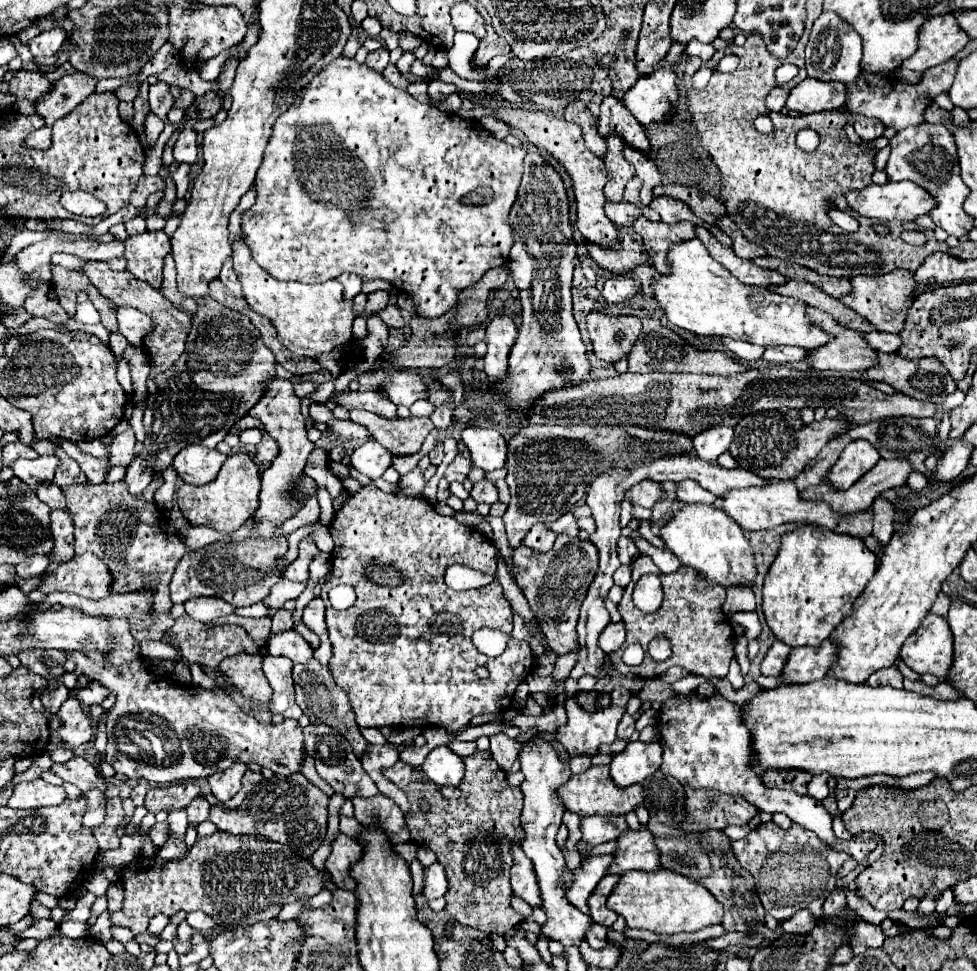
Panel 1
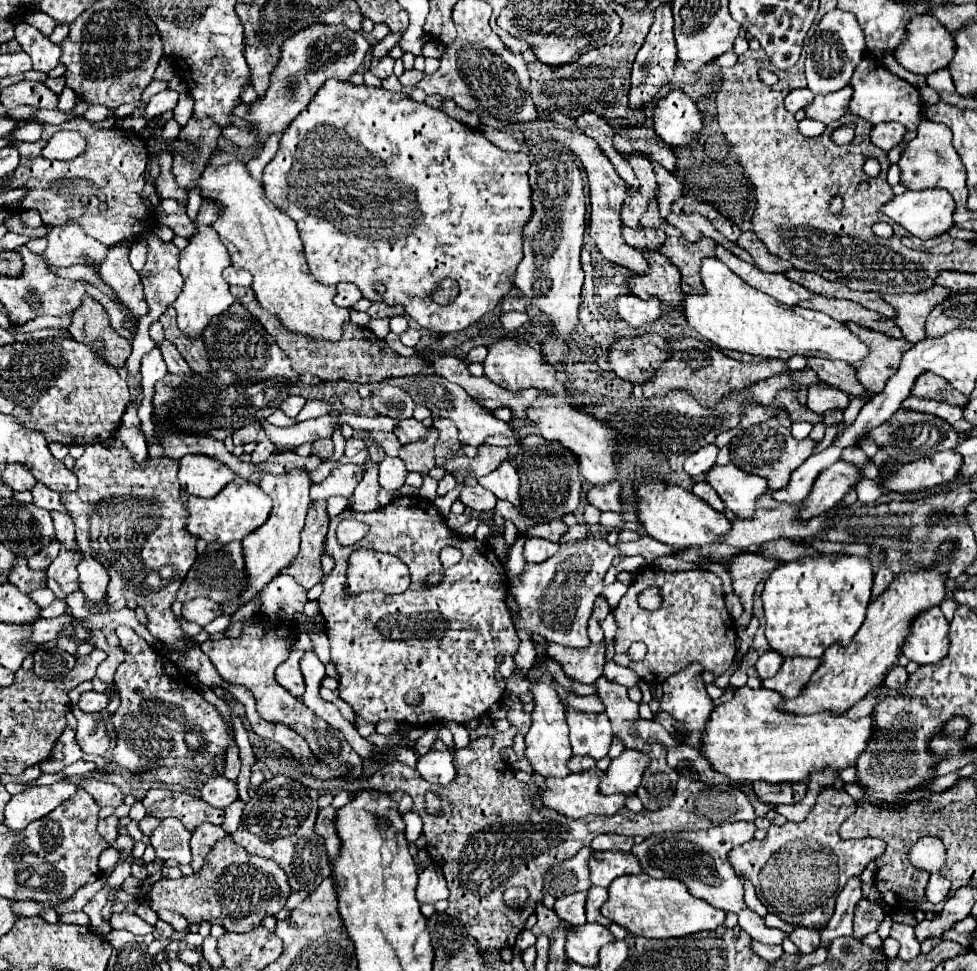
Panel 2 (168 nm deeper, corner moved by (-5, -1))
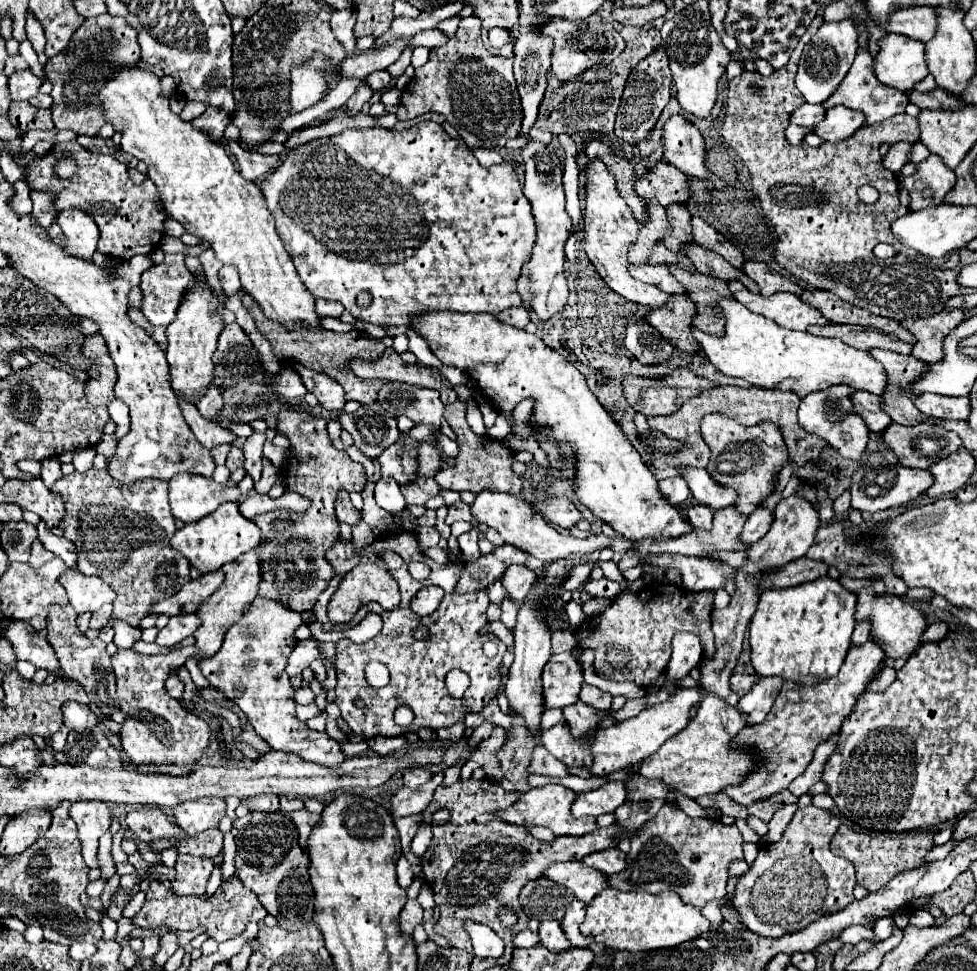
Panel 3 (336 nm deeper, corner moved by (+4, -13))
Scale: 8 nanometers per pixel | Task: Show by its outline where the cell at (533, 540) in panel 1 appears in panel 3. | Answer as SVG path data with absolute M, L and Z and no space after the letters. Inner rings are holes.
M512 565L512 569L506 569L502 577L506 595L516 603L524 601L528 589L532 589L532 583L536 583L536 573L524 565Z

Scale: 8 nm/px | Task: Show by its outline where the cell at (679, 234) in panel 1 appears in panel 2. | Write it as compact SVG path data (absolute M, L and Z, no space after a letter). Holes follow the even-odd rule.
M667 237L659 245L659 253L665 255L679 269L683 293L701 293L701 257L713 257L713 247L715 241L709 237L701 237L695 243L687 241L685 237Z

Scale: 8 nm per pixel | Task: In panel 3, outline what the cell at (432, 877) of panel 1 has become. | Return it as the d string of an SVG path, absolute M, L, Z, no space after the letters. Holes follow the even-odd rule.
M408 899L400 913L400 931L404 935L412 935L412 931L418 923L422 923L422 907L416 899Z

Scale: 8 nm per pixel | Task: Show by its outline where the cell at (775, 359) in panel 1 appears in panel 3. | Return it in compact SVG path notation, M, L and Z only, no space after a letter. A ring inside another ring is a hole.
M854 391L852 401L854 401L856 411L860 413L860 417L864 419L864 423L868 425L870 431L874 431L874 433L884 431L892 423L890 415L884 413L884 409L882 409L882 399L880 397L876 397L872 393Z

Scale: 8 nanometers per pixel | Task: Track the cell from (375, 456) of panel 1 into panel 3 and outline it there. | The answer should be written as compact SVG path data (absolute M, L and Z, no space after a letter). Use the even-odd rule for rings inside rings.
M382 477L376 483L374 497L376 497L376 503L382 509L386 509L388 513L392 513L392 515L400 513L406 507L406 501L404 501L404 495L400 491L400 485L396 485L396 481L392 481L388 477Z

